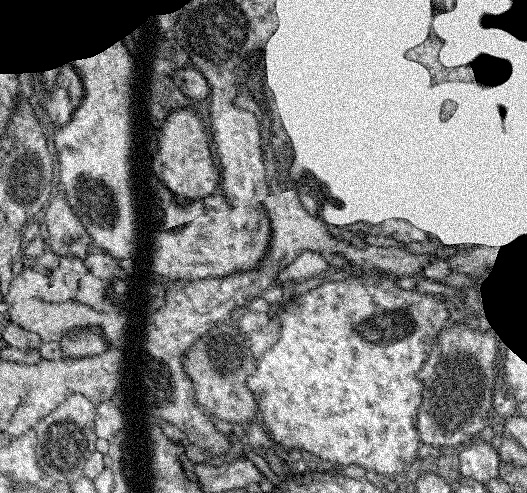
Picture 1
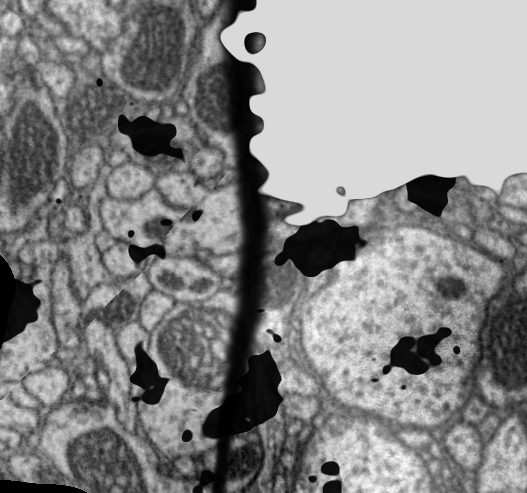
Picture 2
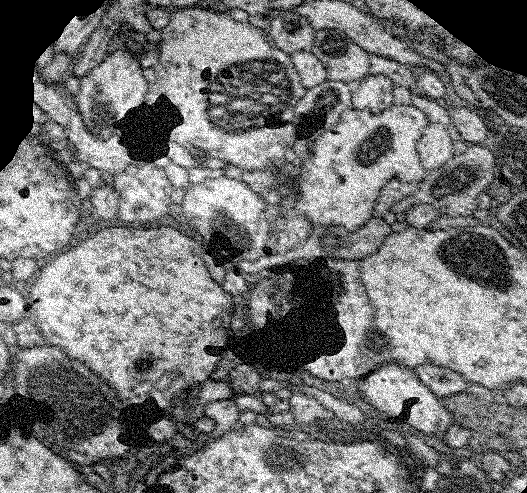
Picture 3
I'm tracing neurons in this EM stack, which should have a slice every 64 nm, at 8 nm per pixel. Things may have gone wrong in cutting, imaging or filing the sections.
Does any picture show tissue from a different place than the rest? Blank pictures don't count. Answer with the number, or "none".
none

